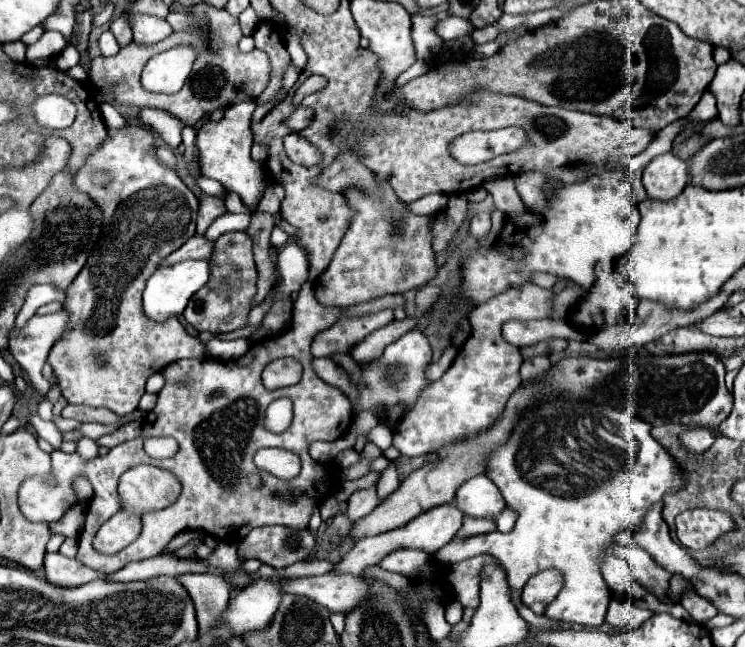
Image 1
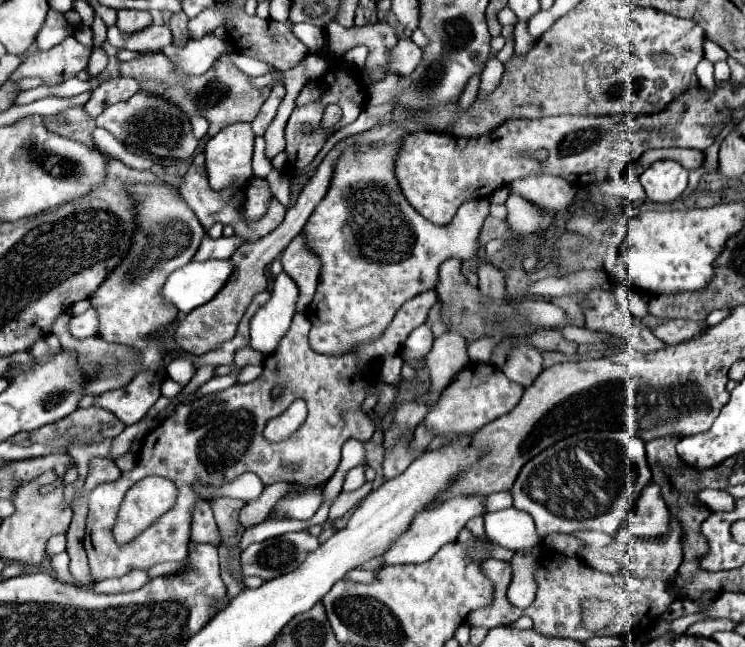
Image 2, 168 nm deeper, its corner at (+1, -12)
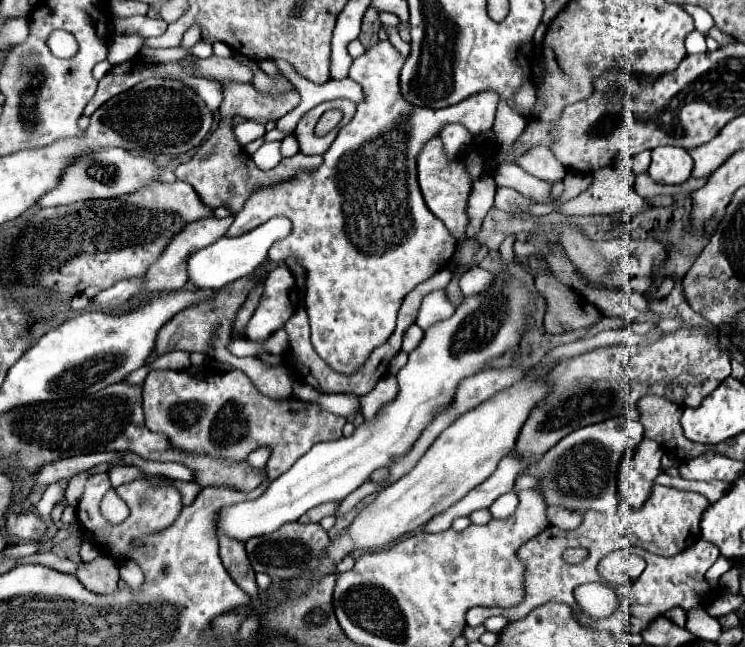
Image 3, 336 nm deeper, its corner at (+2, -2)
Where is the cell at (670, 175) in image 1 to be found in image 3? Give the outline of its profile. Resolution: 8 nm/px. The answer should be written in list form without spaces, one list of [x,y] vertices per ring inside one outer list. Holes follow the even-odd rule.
[[[658,146],[652,150],[652,164],[648,174],[652,180],[660,184],[682,184],[690,178],[692,158],[686,150],[678,150],[676,146]]]

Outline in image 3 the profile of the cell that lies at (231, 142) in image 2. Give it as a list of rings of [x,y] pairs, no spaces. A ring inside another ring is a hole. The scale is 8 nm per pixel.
[[[244,120],[244,122],[236,124],[234,134],[236,134],[238,142],[240,142],[242,146],[246,146],[248,142],[252,142],[252,140],[256,140],[256,138],[264,136],[264,134],[266,134],[266,130],[264,130],[264,126],[262,126],[262,124],[258,124],[258,122],[254,122],[254,120]]]

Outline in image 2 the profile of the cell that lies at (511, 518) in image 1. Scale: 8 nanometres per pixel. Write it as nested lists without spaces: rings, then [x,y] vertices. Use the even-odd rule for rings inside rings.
[[[515,508],[487,514],[485,532],[493,544],[509,550],[523,550],[539,544],[539,536],[535,532],[535,524],[531,516]]]

